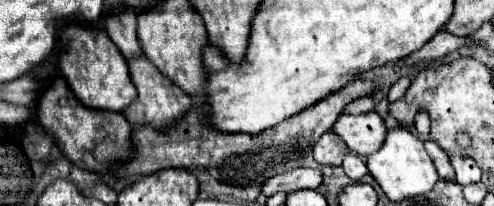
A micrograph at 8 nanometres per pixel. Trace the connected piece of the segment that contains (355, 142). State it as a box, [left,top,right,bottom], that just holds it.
[335,111,387,155]

